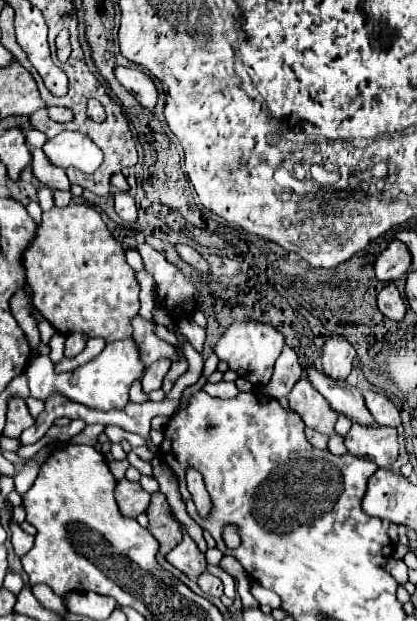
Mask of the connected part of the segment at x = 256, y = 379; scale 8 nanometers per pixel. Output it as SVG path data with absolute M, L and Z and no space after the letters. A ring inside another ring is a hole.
M237 321L223 333L219 343L215 345L215 355L221 361L225 361L229 369L235 371L239 377L251 379L253 383L259 383L259 387L263 387L271 379L275 359L281 355L283 347L285 347L283 335L277 329L273 329L271 325L255 323L255 321L247 321L247 323Z

